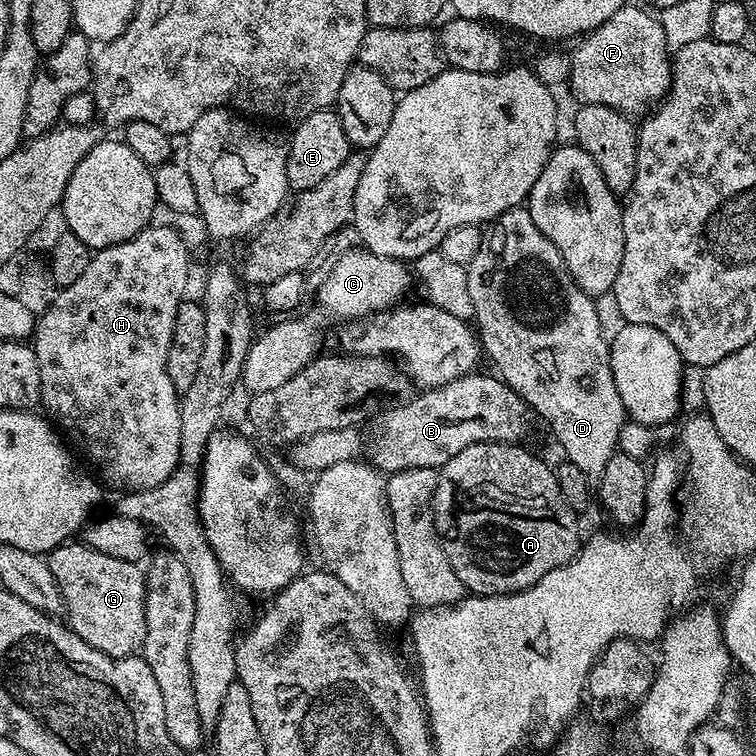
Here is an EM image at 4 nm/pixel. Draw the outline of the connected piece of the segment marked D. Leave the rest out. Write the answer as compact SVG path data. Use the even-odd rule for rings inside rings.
M519 206L509 209L501 216L497 217L483 229L484 241L482 246L478 246L478 254L474 254L472 261L468 263L468 277L470 278L470 298L474 301L474 328L478 333L478 339L482 345L482 352L485 357L492 359L492 364L500 379L506 381L517 394L523 398L525 404L533 413L536 412L548 423L550 431L556 435L556 440L560 443L563 455L582 474L586 474L588 479L599 481L602 470L606 470L606 462L616 455L620 443L620 431L626 422L626 413L622 406L622 398L618 398L618 386L614 386L614 374L610 366L610 344L600 333L600 312L596 309L597 301L593 297L587 296L574 282L574 278L568 272L566 262L562 262L562 254L558 254L558 246L534 226L534 218L530 218L527 207Z

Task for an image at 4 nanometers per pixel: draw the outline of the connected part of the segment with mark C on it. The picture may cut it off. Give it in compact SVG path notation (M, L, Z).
M356 246L344 252L328 268L328 276L322 286L315 289L316 313L313 316L284 318L281 324L268 328L253 339L244 363L243 387L255 394L274 390L290 382L298 370L302 370L316 359L320 348L320 332L316 324L323 320L340 320L339 322L356 322L374 312L387 312L405 299L408 287L413 287L414 272L405 261L392 257L379 257L363 246Z

